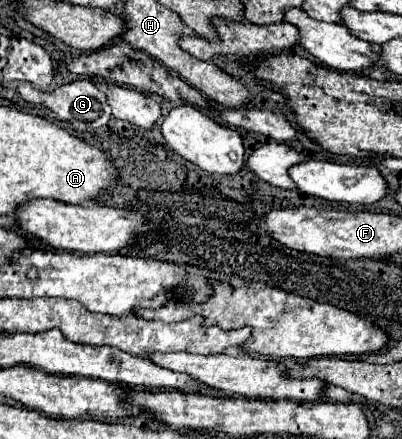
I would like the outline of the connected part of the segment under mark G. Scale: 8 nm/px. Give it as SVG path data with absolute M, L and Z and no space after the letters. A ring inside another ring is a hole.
M77 79L69 85L61 85L57 91L53 93L43 93L35 87L31 87L29 83L21 83L19 85L19 95L27 101L27 103L35 103L35 105L41 105L41 107L47 107L51 109L59 121L65 121L65 123L71 123L71 127L75 131L97 131L99 127L107 125L107 121L111 119L111 107L107 107L105 99L103 99L103 91L99 91L95 87L93 81L89 79Z

